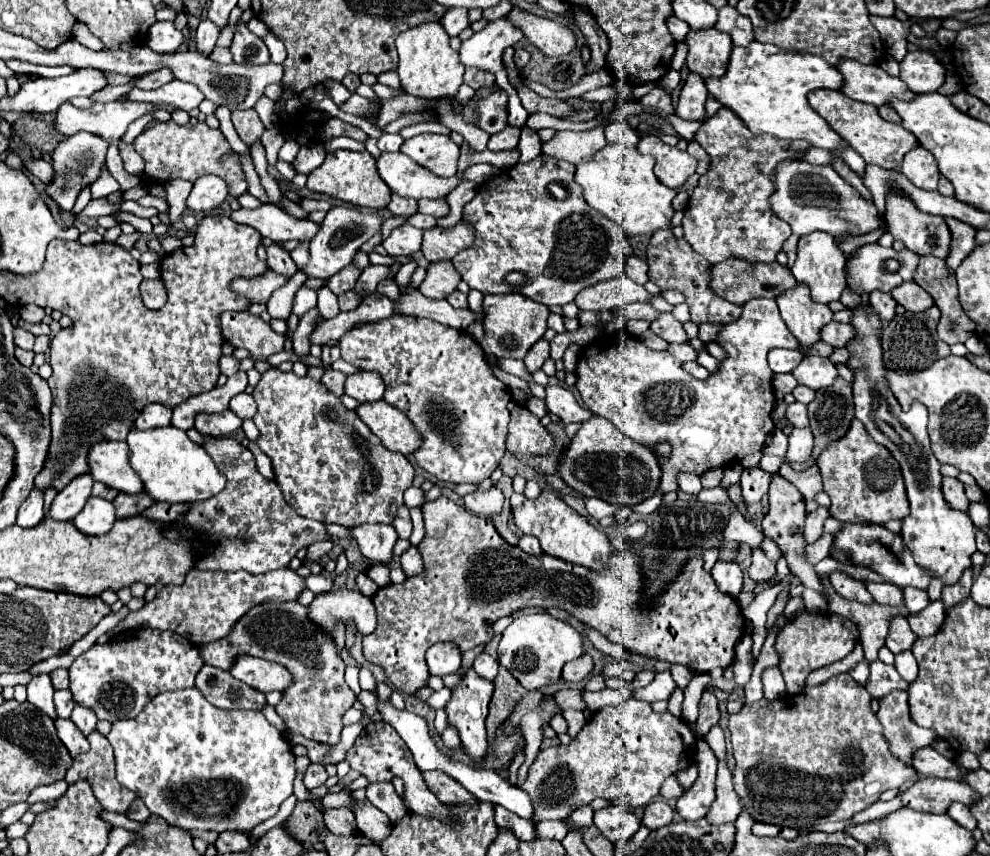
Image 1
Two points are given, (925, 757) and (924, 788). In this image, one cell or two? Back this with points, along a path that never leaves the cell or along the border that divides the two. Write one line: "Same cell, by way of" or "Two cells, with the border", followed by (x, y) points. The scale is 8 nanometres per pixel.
Two cells, with the border (921, 776), (937, 776), (939, 779), (965, 781)

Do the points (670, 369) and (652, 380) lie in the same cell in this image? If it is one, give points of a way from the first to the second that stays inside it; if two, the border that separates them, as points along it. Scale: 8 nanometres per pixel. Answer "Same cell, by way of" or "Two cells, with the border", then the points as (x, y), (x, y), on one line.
Same cell, by way of (661, 371)

